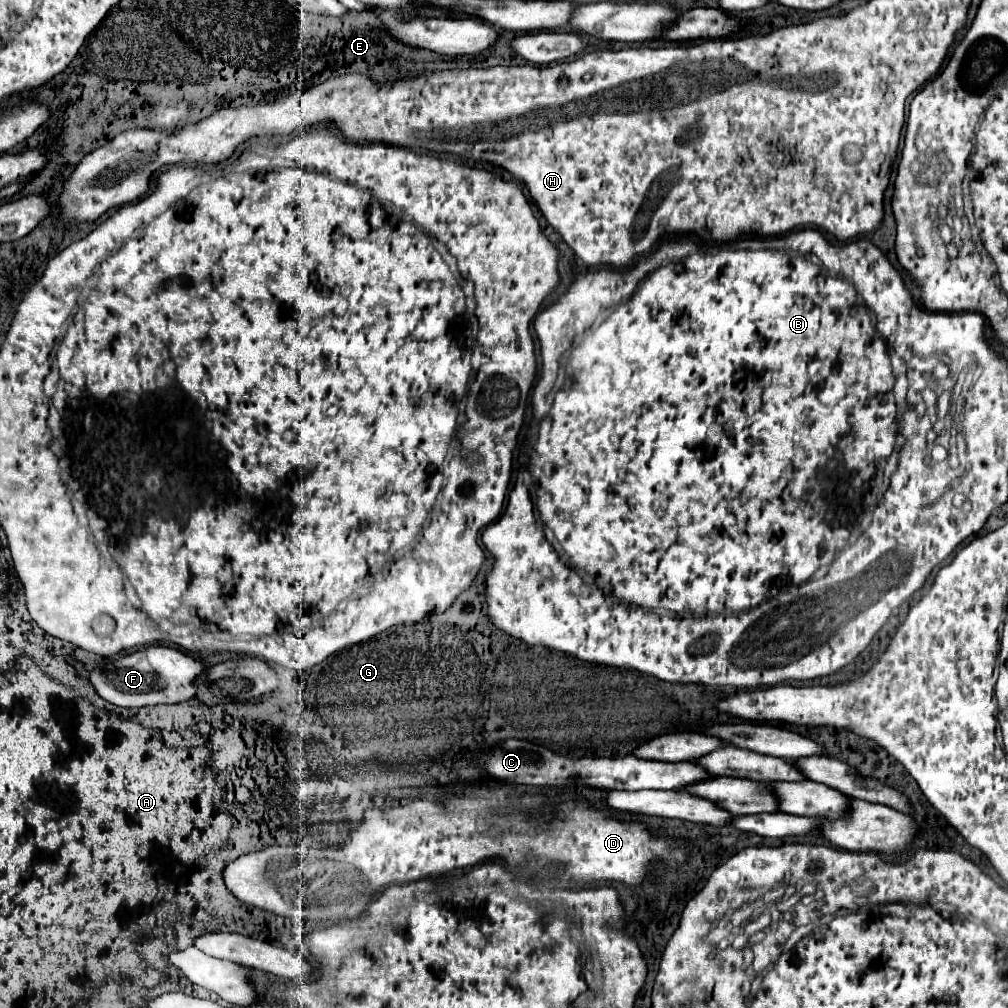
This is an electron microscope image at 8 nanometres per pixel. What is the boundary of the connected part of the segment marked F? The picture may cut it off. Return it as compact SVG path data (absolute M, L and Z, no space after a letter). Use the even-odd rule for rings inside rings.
M149 645L125 657L111 661L105 667L97 667L91 673L89 683L105 701L119 707L143 707L143 705L159 705L159 703L181 703L189 701L195 695L193 679L203 673L203 663L195 657L163 645Z

